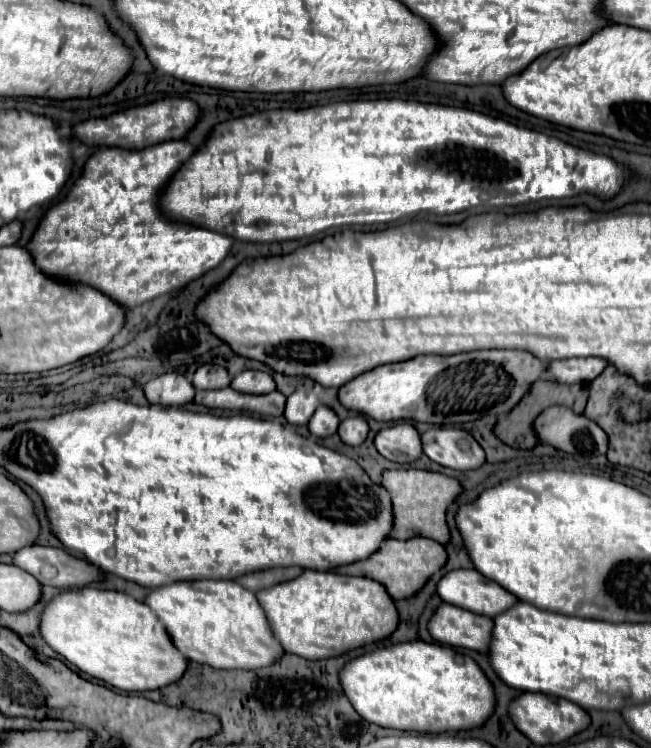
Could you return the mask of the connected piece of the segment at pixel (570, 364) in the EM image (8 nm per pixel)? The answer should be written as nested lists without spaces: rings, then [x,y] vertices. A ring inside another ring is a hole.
[[[569,358],[569,360],[553,360],[549,364],[549,372],[561,384],[587,384],[595,380],[607,362],[603,358]]]

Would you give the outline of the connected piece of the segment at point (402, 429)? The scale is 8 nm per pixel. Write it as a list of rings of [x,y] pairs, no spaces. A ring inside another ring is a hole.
[[[397,422],[379,430],[373,444],[381,456],[399,464],[409,464],[423,454],[419,432],[409,422]]]

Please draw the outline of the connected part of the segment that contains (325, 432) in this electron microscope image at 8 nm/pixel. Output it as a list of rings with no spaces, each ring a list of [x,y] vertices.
[[[319,406],[315,410],[315,414],[311,416],[307,426],[309,426],[311,434],[315,434],[319,438],[325,438],[325,436],[331,436],[331,434],[337,432],[339,418],[337,418],[337,414],[329,406]]]

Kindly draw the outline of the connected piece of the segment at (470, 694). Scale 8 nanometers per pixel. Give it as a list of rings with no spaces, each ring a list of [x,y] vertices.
[[[421,640],[381,646],[341,668],[341,686],[363,720],[405,732],[451,732],[481,726],[495,706],[493,686],[469,656]]]

